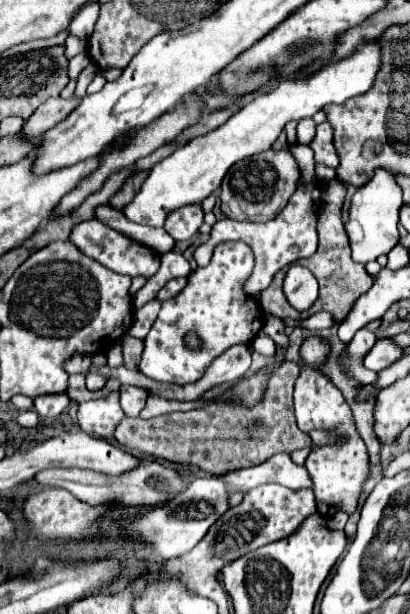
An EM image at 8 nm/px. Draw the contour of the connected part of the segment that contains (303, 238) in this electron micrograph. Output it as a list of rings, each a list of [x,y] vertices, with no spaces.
[[[300,175],[296,193],[292,193],[292,197],[288,199],[288,205],[272,219],[266,223],[248,223],[248,221],[232,221],[232,219],[220,219],[216,221],[216,225],[210,231],[210,239],[206,243],[202,243],[196,251],[194,251],[194,259],[198,263],[198,267],[206,267],[210,257],[212,257],[212,249],[222,243],[222,241],[244,241],[250,245],[250,249],[254,251],[256,263],[252,269],[252,277],[248,277],[244,291],[248,291],[250,295],[258,295],[262,289],[266,289],[272,283],[272,277],[278,269],[288,267],[290,263],[302,259],[302,257],[310,257],[316,253],[318,247],[318,211],[320,211],[320,203],[322,203],[322,183],[320,179],[316,179],[316,175],[310,181],[304,181]]]

